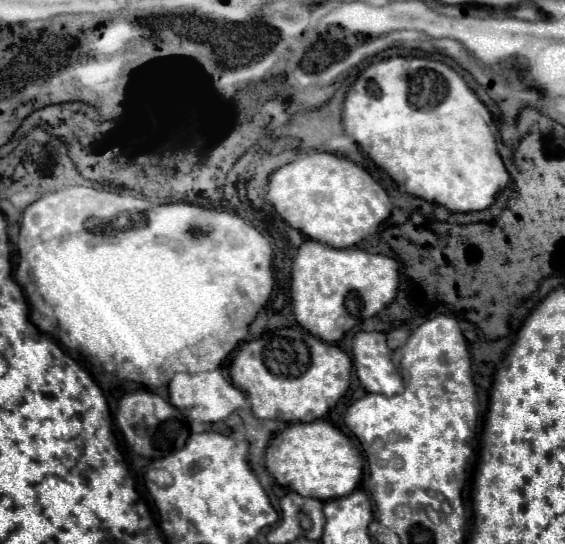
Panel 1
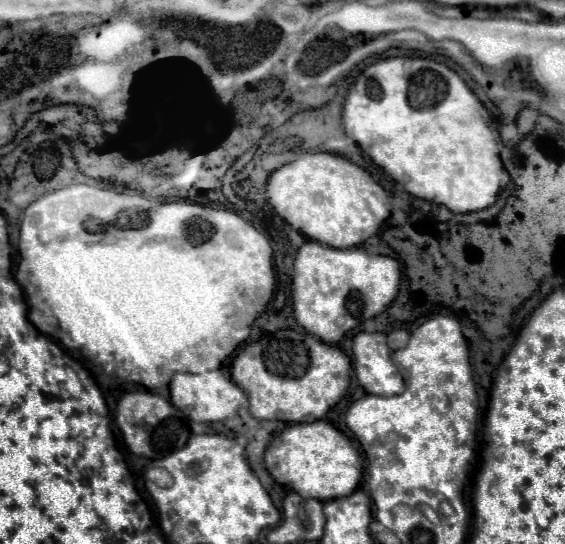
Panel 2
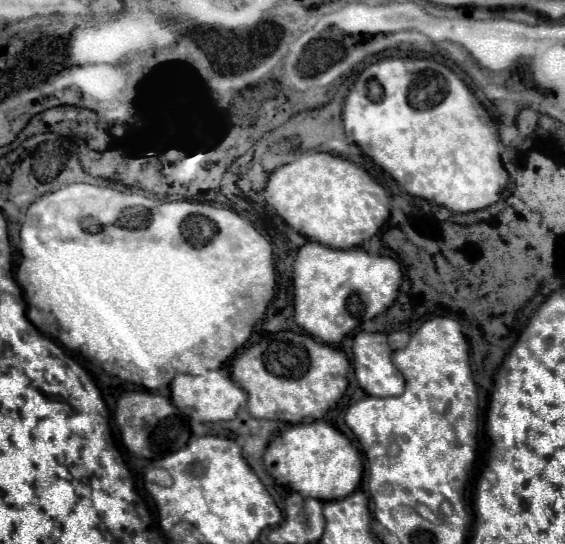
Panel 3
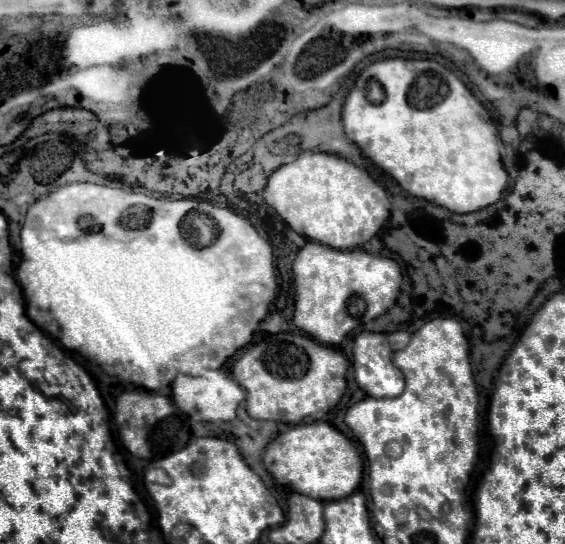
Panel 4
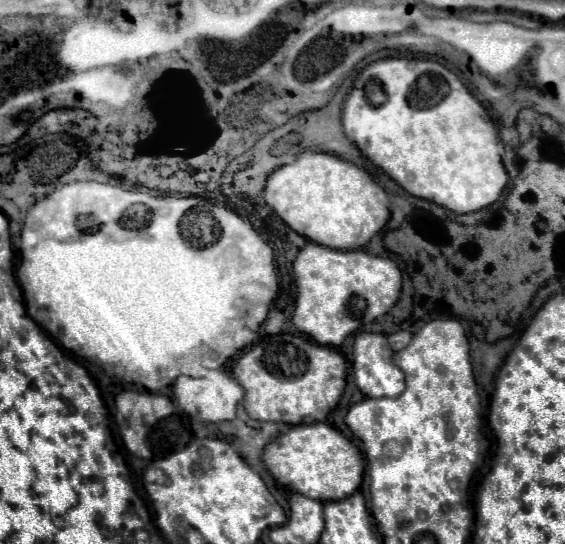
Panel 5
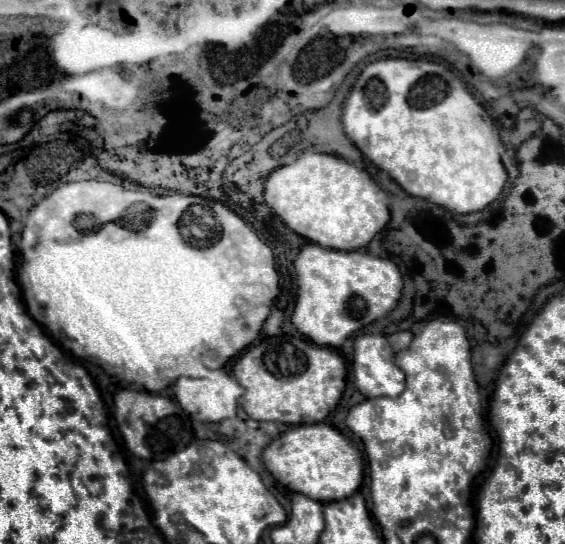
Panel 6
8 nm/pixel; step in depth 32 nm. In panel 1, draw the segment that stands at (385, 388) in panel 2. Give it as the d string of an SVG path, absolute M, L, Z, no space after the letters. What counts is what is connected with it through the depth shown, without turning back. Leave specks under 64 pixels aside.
M358 332L354 336L354 368L366 392L396 396L404 392L402 376L390 360L382 332Z

